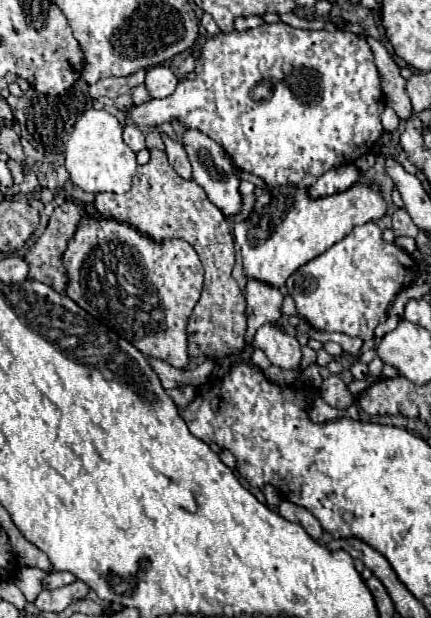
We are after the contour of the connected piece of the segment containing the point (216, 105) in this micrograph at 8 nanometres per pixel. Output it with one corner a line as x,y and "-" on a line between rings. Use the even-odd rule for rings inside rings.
284,22
278,24
264,24
252,30
244,30
244,32
230,32
230,34
218,34
214,38
210,38
206,42
206,46
202,48
202,54
196,62
196,78
194,80
186,80
180,82
176,92
170,98
162,98
162,100
148,100
140,106
130,106
126,108
126,116
140,128
144,126
160,126
164,122
170,120
178,120
182,126
194,126
196,130
202,130
204,134
208,134
210,138
214,138
214,142
218,142
232,158
232,162
248,174
256,174
260,178
264,178
264,182
268,186
282,186
282,184
292,184
296,188
308,188
312,186
322,174
326,174
328,170
342,166
342,164
352,164
354,160
358,160
362,154
366,154
376,140
382,136
382,124
380,124
380,114
384,110
384,94
380,88
380,78
378,78
378,70
374,66
374,56
372,50
368,46
366,40
358,38
352,32
326,32
326,30
296,30

